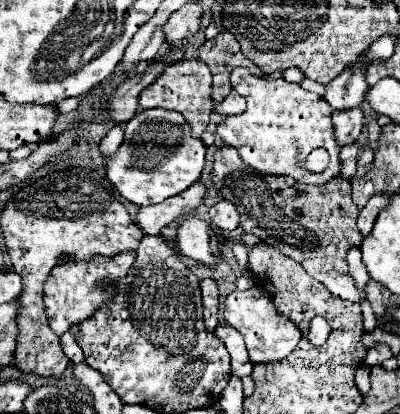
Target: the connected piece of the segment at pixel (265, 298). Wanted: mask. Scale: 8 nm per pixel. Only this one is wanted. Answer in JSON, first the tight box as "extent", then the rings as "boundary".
{"extent":[223,285,301,365],"boundary":[[[257,285],[247,291],[229,293],[225,297],[223,319],[243,335],[247,351],[249,351],[249,359],[255,365],[271,363],[271,361],[279,361],[281,357],[287,357],[301,339],[301,331],[297,329],[297,325],[289,317],[279,313],[275,309],[271,295],[263,287],[257,287]]]}

